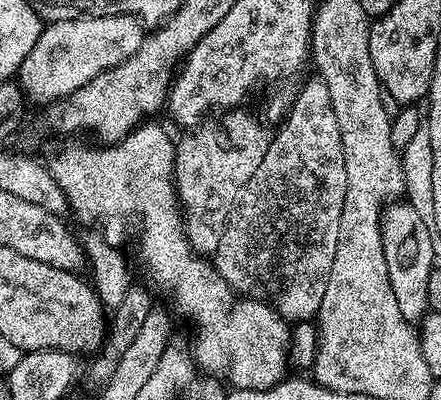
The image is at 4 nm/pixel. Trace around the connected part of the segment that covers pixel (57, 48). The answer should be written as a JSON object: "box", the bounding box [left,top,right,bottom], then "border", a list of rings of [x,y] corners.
{"box":[17,16,144,106],"border":[[[79,16],[75,20],[52,20],[37,38],[37,46],[33,46],[25,62],[21,62],[17,83],[30,103],[32,100],[42,106],[50,105],[93,82],[97,74],[133,58],[143,45],[144,35],[144,25],[134,16]]]}

